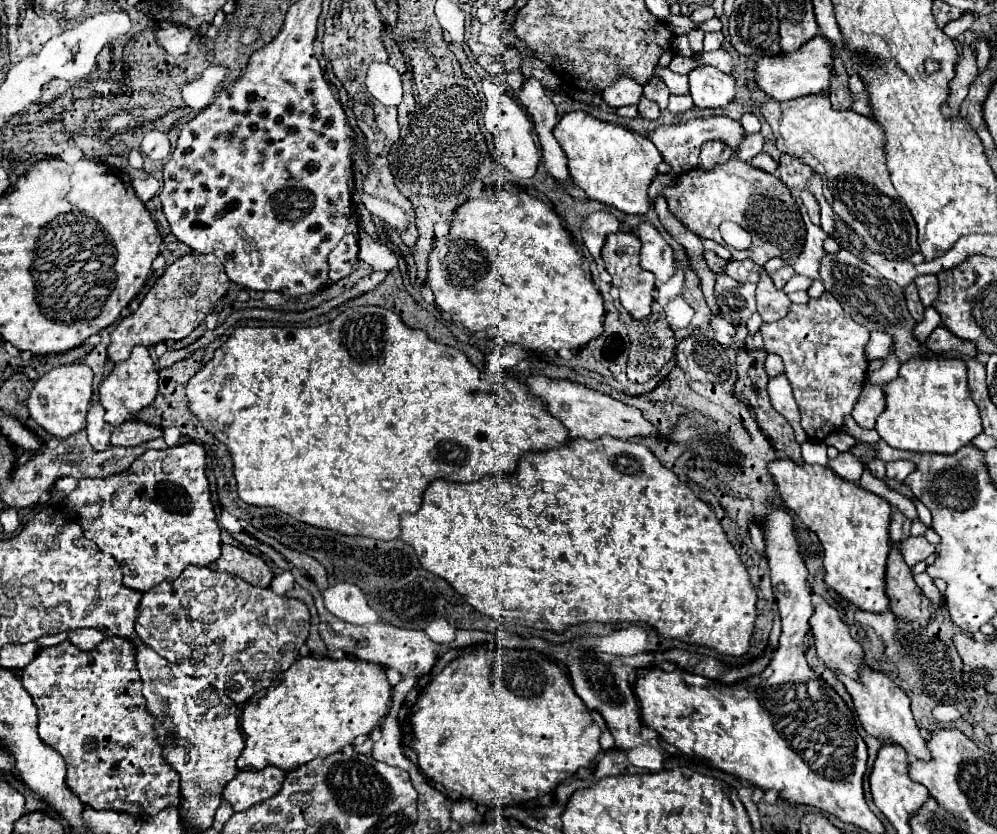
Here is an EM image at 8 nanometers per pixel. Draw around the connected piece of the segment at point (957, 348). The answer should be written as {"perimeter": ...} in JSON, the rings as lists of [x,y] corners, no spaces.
{"perimeter":[[[938,326],[930,338],[926,340],[926,348],[932,350],[932,352],[958,352],[966,358],[974,358],[978,352],[976,352],[976,344],[968,342],[968,340],[960,340],[958,336],[954,336],[952,332],[948,332],[948,328],[944,326]]]}

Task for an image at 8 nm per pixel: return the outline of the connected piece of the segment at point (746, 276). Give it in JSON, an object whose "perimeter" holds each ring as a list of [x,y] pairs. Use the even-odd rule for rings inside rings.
{"perimeter":[[[750,260],[744,262],[728,262],[728,274],[738,282],[758,282],[758,266]]]}

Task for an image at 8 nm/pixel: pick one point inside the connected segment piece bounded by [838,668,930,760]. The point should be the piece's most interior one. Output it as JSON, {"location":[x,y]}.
{"location":[884,710]}

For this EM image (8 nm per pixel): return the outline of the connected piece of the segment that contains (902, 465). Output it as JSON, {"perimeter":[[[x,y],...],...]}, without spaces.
{"perimeter":[[[900,460],[900,462],[888,462],[886,464],[886,476],[894,480],[904,480],[910,472],[914,470],[914,464],[910,460]]]}

